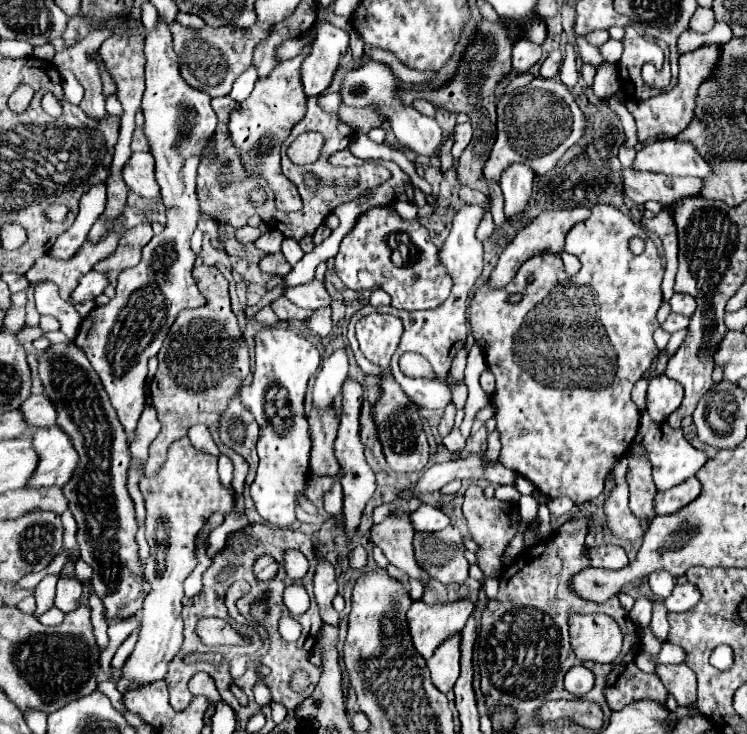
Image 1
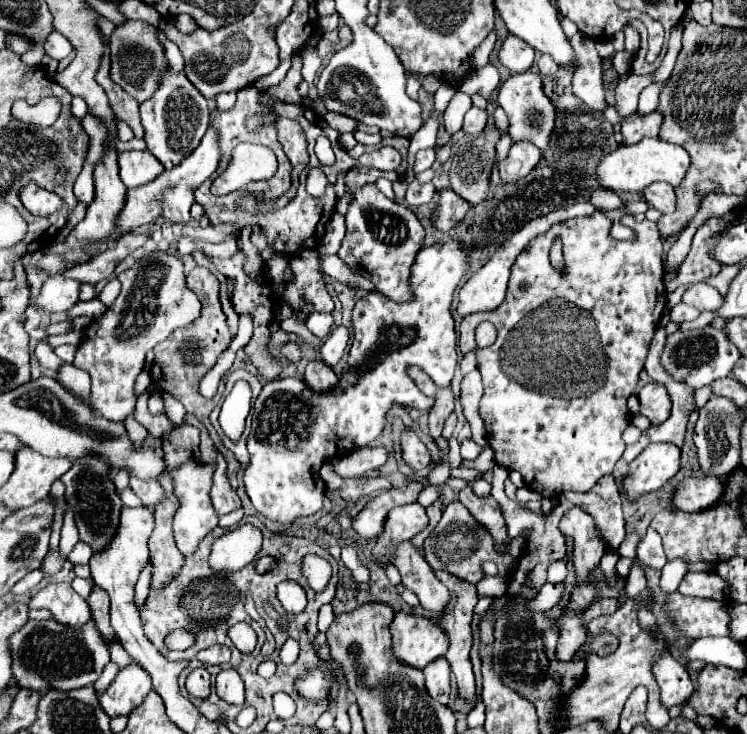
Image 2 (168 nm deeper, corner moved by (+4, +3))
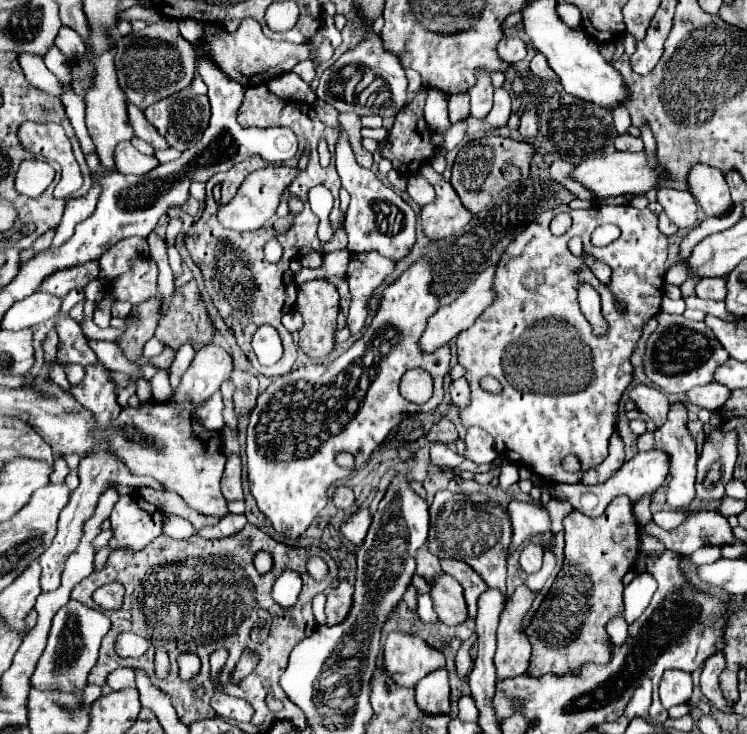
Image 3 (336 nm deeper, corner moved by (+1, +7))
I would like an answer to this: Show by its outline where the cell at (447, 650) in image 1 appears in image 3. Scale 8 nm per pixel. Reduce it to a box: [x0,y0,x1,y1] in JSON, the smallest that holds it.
[415,667,449,713]

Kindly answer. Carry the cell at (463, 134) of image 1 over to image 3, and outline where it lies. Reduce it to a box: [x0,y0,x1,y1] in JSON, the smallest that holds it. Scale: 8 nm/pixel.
[469,73,493,119]

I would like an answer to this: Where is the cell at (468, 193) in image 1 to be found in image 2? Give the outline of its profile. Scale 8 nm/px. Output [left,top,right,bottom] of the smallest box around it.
[432,189,470,233]

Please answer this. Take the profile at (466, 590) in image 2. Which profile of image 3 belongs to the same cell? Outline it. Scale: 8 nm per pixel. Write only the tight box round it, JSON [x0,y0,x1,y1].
[441,559,487,619]

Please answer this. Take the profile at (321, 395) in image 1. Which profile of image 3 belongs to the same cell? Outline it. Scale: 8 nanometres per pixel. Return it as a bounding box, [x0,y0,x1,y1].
[347,253,395,333]

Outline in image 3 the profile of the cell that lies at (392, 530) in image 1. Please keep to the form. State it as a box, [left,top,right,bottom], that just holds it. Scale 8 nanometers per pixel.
[429,577,467,625]

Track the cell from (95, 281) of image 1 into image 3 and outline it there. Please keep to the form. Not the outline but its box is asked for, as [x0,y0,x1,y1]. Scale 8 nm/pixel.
[1,291,63,331]

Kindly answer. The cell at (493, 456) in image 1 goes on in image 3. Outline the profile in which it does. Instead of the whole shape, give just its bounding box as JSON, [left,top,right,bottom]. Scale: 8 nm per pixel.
[415,543,443,579]

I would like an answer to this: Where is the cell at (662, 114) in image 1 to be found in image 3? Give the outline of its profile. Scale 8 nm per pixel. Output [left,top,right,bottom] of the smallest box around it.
[615,135,643,151]

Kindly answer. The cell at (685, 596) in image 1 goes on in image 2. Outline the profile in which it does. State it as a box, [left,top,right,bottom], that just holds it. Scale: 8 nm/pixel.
[678,571,730,599]

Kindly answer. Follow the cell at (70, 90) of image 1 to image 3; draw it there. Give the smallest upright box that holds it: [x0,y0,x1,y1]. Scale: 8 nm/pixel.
[50,153,101,248]

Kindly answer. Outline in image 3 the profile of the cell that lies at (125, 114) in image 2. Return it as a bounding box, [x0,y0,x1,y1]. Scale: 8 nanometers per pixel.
[127,103,169,149]

